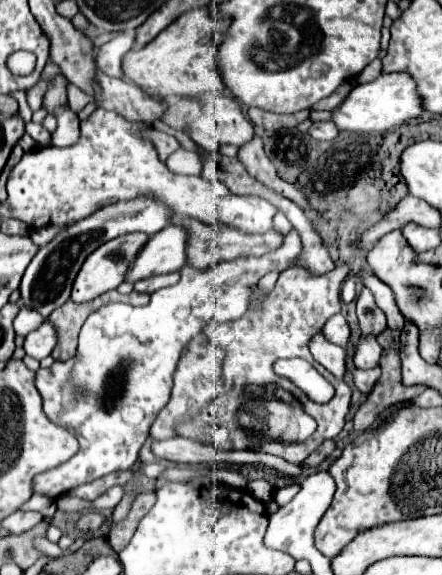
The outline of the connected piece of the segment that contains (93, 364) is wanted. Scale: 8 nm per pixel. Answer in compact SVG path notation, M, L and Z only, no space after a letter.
M291 229L289 235L285 237L285 243L279 249L263 257L241 257L241 259L231 259L231 261L219 261L211 269L195 269L191 265L185 265L181 269L181 281L173 287L155 291L147 305L133 307L127 303L107 303L95 313L91 313L79 333L79 347L71 365L59 363L59 371L51 369L51 375L55 377L49 377L49 379L57 381L59 391L61 391L59 405L53 405L53 407L47 405L49 403L47 401L47 369L39 369L35 373L35 385L43 397L45 415L55 423L65 425L79 439L77 455L73 455L67 463L55 469L49 469L47 473L39 473L39 477L35 477L33 481L35 493L43 493L43 495L57 499L61 493L69 491L71 487L79 487L83 483L95 481L115 471L131 469L137 461L139 449L149 437L151 423L169 401L171 385L173 385L173 371L177 367L183 347L207 323L215 319L231 321L231 319L243 317L249 307L251 289L259 283L259 279L269 271L279 271L279 273L285 271L287 267L291 267L293 259L299 253L301 253L301 239L299 239L297 229Z

